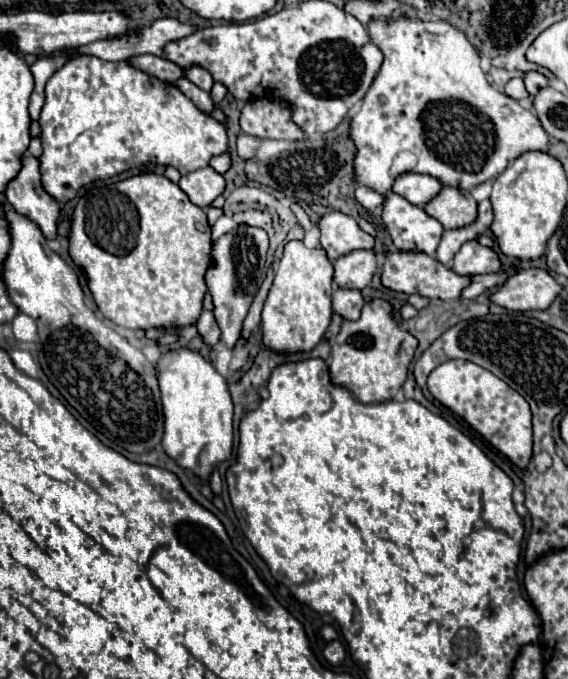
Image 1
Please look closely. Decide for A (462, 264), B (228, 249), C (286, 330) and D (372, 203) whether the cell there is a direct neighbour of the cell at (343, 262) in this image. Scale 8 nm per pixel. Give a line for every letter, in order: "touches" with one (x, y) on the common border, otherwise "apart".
A: apart
B: apart
C: touches (333, 274)
D: apart

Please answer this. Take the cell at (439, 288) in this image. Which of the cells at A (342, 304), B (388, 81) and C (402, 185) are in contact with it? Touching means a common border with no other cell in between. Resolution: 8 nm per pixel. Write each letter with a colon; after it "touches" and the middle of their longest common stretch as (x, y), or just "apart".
A: apart
B: touches (413, 250)
C: apart

